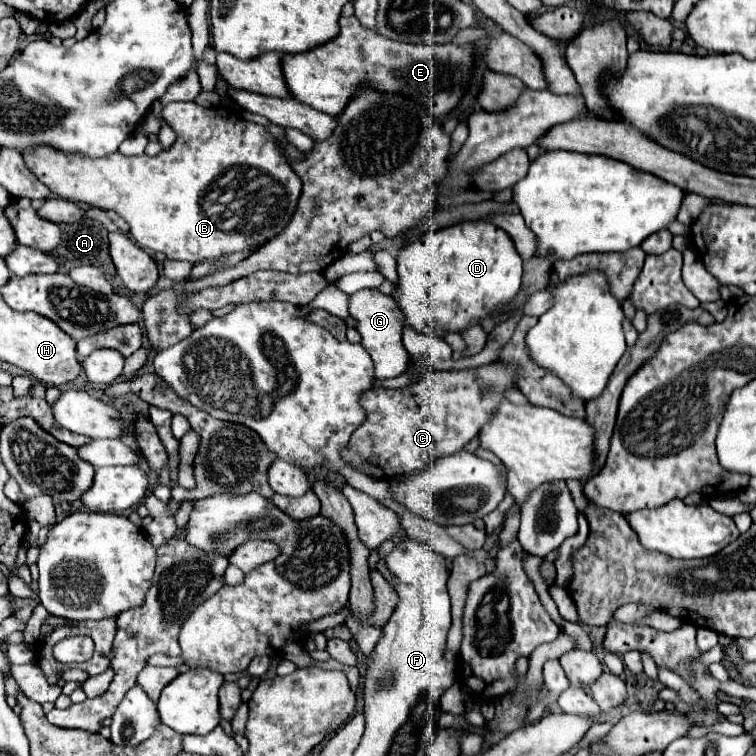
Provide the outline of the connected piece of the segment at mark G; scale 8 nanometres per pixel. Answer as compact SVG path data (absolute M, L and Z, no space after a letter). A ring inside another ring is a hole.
M363 289L351 295L349 303L351 317L357 319L357 331L361 333L361 345L371 355L375 363L375 379L389 379L401 375L409 365L409 353L403 347L401 341L401 329L403 329L403 315L399 305L391 295L383 295L377 289Z

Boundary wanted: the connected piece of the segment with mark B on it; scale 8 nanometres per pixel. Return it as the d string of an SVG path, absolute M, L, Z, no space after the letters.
M177 101L177 103L167 103L163 107L163 117L167 119L167 123L173 125L173 131L177 135L175 143L161 151L159 155L155 157L149 157L149 155L137 155L137 157L125 157L121 155L119 151L103 157L103 159L89 159L89 157L83 157L83 155L69 155L69 153L61 153L53 147L37 147L37 149L31 149L27 151L23 157L25 157L25 163L27 167L39 177L39 181L43 181L57 197L61 199L75 199L75 201L81 201L81 203L87 203L87 205L93 205L93 207L101 207L105 211L113 209L117 215L121 215L129 227L131 227L131 235L133 239L137 241L139 247L143 249L151 249L151 251L161 251L167 255L167 259L177 259L177 261L189 261L189 263L201 263L201 261L213 261L213 259L219 259L219 257L227 257L231 253L239 253L239 251L247 251L247 249L259 249L261 245L265 245L267 241L279 237L279 233L285 229L285 201L297 201L299 199L299 193L301 193L301 181L297 177L297 173L291 169L291 165L287 163L287 159L281 155L281 151L277 149L277 143L275 139L265 131L265 127L257 125L257 123L249 123L245 119L241 119L239 115L231 113L229 109L219 109L219 107L201 107L193 101Z

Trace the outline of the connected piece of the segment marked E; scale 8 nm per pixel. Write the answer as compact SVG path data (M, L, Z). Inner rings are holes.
M375 13L375 29L365 29L355 17L341 17L339 19L339 35L331 41L317 45L315 49L309 49L309 53L283 53L281 55L281 71L283 79L287 83L287 89L293 99L299 99L301 103L307 103L315 107L317 111L323 111L331 117L337 117L343 107L347 105L351 93L359 89L361 83L369 83L379 91L399 91L401 95L413 97L415 101L421 101L435 117L447 115L459 101L459 97L465 93L469 79L471 79L471 67L473 67L473 45L411 45L411 43L399 43L391 41L377 33L377 21Z

